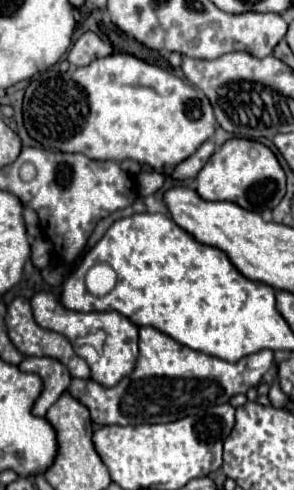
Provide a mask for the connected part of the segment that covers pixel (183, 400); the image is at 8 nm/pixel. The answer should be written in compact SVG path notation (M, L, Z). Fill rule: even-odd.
M139 327L139 359L131 375L115 387L103 387L93 379L73 379L69 393L89 407L97 425L141 425L169 423L187 415L199 415L215 405L229 403L237 393L247 393L273 365L273 351L263 349L235 363L189 349L155 327ZM165 377L169 381L165 381Z

